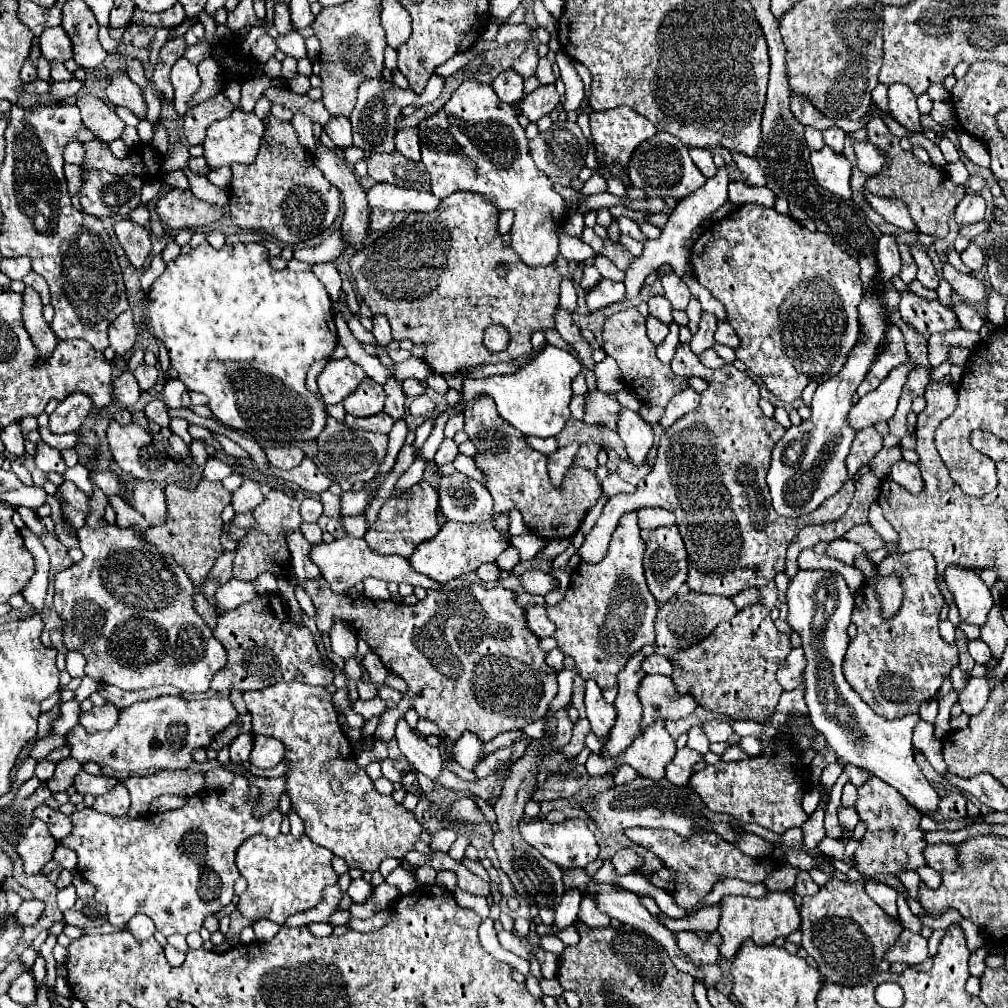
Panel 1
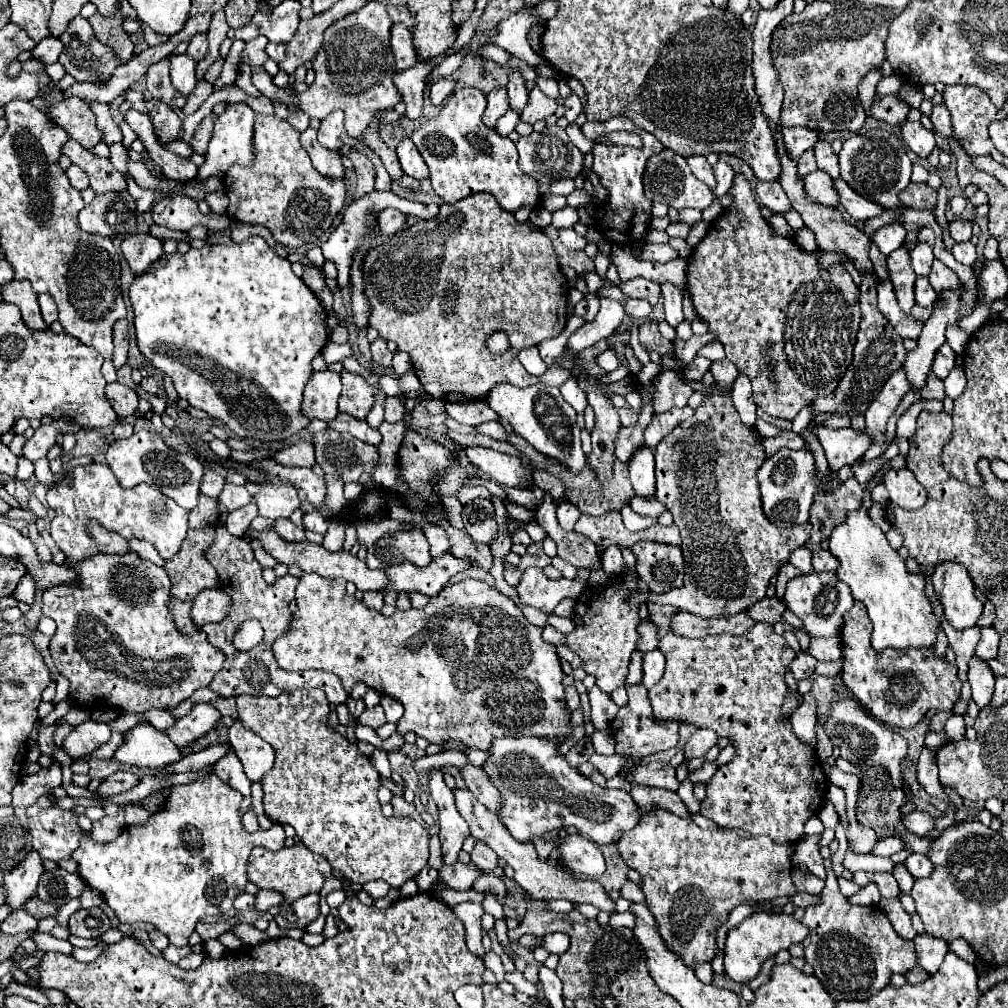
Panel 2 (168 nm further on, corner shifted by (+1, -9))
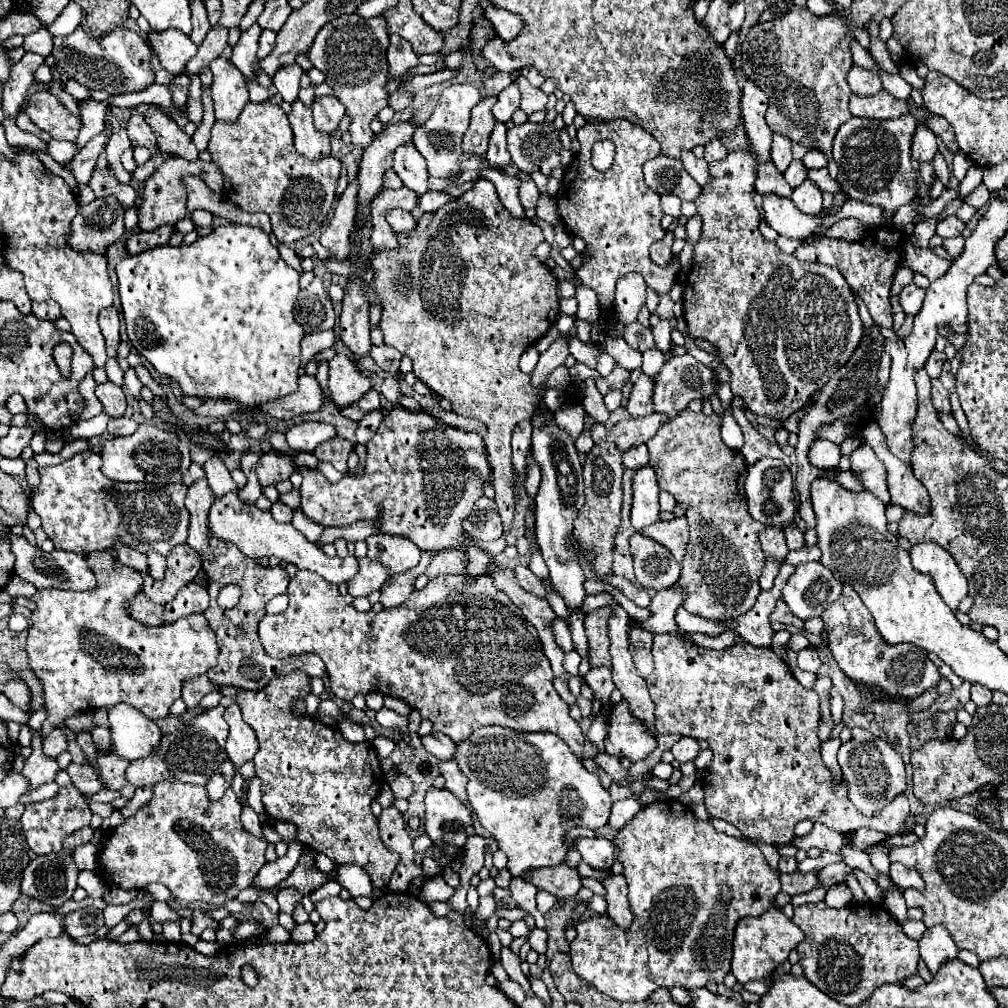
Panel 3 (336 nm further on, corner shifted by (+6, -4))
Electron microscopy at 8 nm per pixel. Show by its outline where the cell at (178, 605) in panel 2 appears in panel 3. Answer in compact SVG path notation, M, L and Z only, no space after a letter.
M137 594L133 598L133 604L129 604L129 616L133 616L133 620L139 620L145 624L163 624L161 614L163 614L163 606L153 604L151 600L147 600L141 594Z

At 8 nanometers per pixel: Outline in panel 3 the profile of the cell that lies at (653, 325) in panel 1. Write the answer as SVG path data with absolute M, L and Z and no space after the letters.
M651 348L651 350L647 350L645 354L643 354L643 366L641 366L641 370L647 374L647 376L655 376L659 370L661 370L661 366L665 364L665 358L663 358L663 354L659 352L659 350L655 350L655 348Z

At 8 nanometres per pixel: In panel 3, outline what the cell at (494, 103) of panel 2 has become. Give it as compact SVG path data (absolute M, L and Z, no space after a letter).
M483 98L473 110L471 110L471 122L467 132L463 134L463 146L465 156L485 156L489 136L495 128L495 118L491 114L491 108L495 104L495 98Z

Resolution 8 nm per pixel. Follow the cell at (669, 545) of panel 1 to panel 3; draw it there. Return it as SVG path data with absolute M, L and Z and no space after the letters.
M631 536L631 556L635 566L635 576L643 588L663 590L671 588L679 580L681 564L673 560L671 552L649 536Z

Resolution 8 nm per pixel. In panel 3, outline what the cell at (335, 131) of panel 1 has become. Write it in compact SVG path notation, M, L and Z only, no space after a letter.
M315 96L311 108L313 108L313 120L317 130L327 134L337 130L341 118L345 116L345 106L335 96Z

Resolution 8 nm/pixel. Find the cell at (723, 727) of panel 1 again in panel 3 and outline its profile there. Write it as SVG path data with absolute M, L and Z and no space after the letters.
M683 736L679 742L675 742L673 744L673 748L671 748L671 752L673 752L673 756L675 756L675 760L677 762L681 762L681 764L685 764L685 762L689 762L689 760L693 760L695 756L697 756L697 752L699 752L701 748L699 748L699 744L697 744L697 740L695 738L687 738L687 736Z

